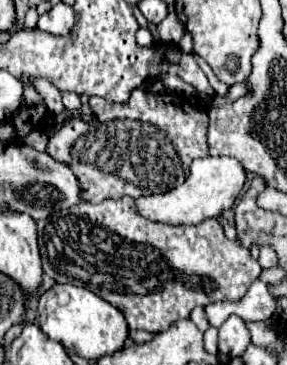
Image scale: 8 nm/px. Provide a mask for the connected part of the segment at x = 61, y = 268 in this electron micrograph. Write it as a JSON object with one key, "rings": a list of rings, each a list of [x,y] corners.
{"rings":[[[133,198],[103,200],[99,204],[79,202],[71,210],[59,210],[45,220],[37,222],[39,250],[43,270],[59,284],[73,284],[91,290],[103,300],[111,302],[123,312],[131,330],[163,332],[173,322],[189,318],[195,306],[207,306],[211,302],[241,300],[253,280],[261,274],[261,266],[251,258],[249,250],[237,242],[227,240],[223,226],[217,218],[209,218],[197,226],[169,226],[161,222],[149,222],[133,208]]]}

